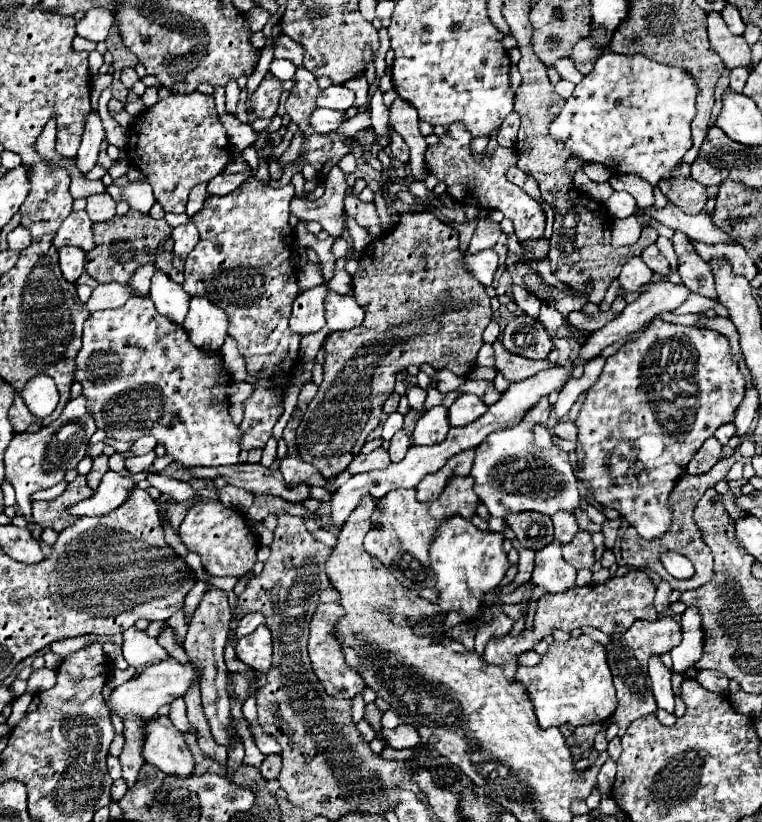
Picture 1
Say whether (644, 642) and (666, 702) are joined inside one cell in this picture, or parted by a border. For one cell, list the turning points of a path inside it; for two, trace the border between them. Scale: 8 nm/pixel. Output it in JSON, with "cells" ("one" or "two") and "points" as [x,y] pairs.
{"cells":"two","points":[[659,708],[652,691],[648,667],[649,660],[653,656],[660,656]]}

